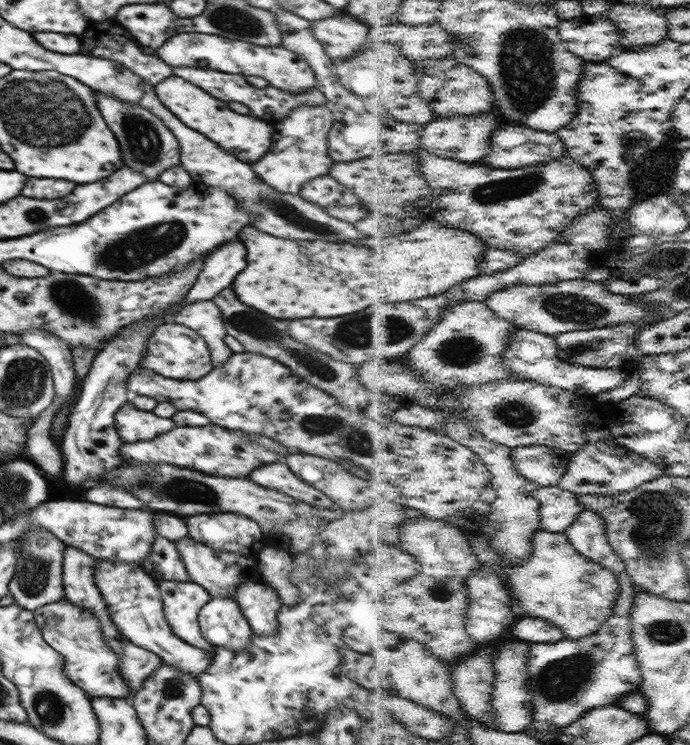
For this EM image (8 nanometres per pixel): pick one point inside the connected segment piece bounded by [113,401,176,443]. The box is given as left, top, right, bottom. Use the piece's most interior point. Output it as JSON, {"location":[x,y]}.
{"location":[132,424]}

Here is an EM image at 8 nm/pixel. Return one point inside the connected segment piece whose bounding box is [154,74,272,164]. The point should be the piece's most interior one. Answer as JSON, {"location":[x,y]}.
{"location":[248,139]}

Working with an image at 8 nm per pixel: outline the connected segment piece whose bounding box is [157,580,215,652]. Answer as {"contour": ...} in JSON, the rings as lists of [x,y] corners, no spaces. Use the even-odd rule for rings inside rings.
{"contour":[[[157,581],[163,611],[172,632],[192,646],[212,652],[215,648],[203,636],[199,627],[200,609],[211,594],[195,582]]]}

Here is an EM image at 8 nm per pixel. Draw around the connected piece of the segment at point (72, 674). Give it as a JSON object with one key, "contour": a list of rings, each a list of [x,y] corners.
{"contour":[[[65,596],[59,601],[45,604],[33,613],[34,622],[41,630],[43,639],[64,657],[66,674],[77,687],[90,698],[124,699],[125,696],[129,696],[128,683],[125,683],[119,671],[119,658],[104,640],[103,630],[96,615],[74,606]]]}

